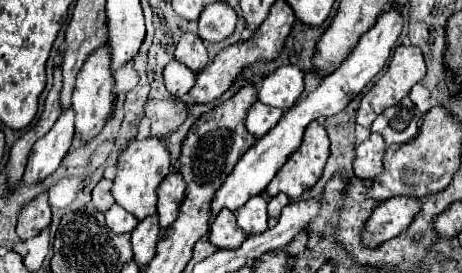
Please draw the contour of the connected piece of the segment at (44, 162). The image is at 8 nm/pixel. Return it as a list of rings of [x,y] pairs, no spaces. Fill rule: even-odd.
[[[68,108],[60,114],[52,130],[34,144],[22,182],[26,186],[32,186],[50,176],[70,150],[72,138],[74,138],[74,112],[72,108]]]

